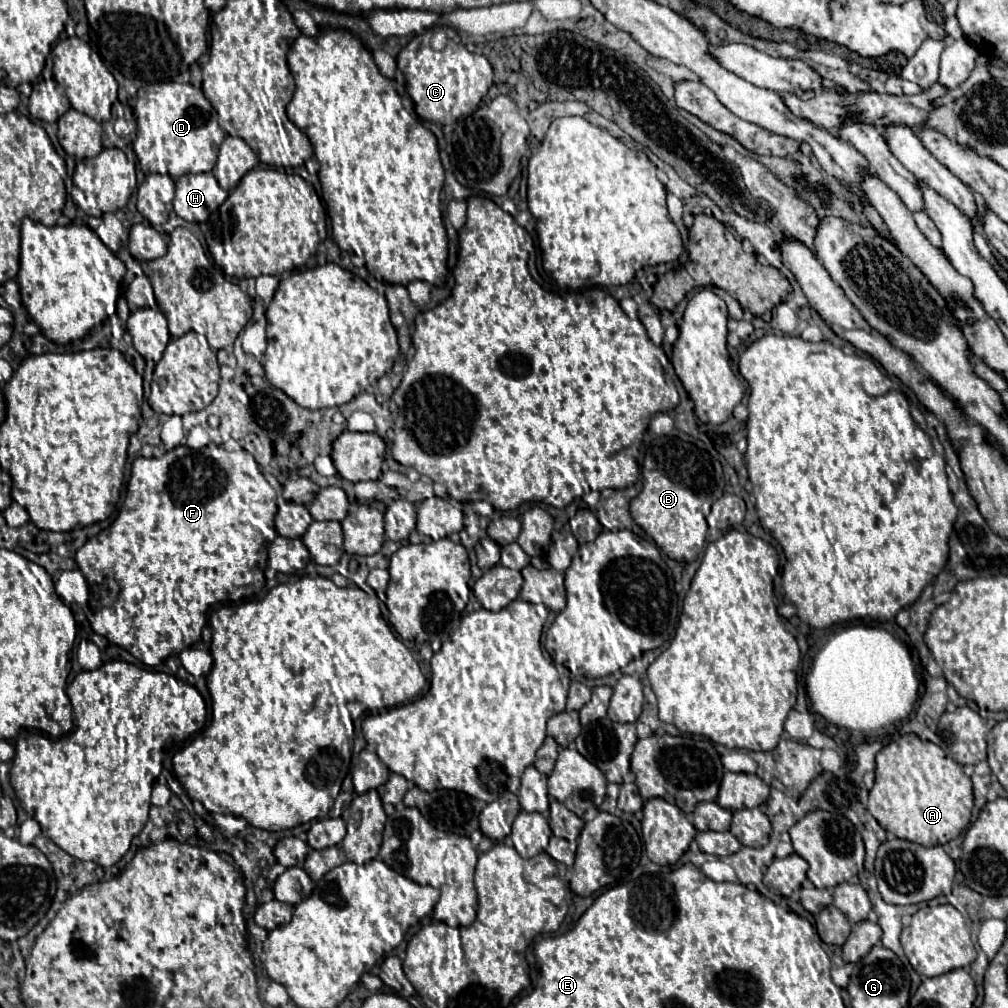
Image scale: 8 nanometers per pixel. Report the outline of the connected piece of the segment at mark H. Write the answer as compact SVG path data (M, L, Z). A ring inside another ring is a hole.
M185 174L175 180L175 214L187 222L205 222L227 198L213 174Z

